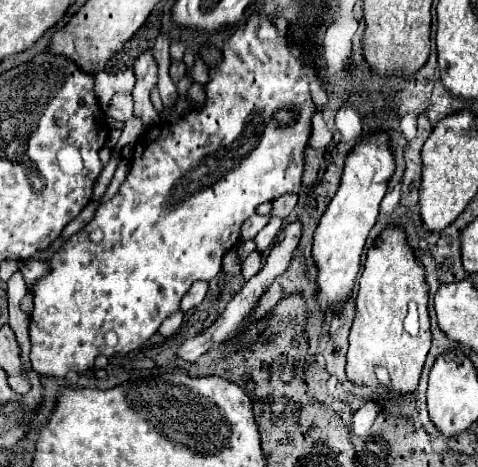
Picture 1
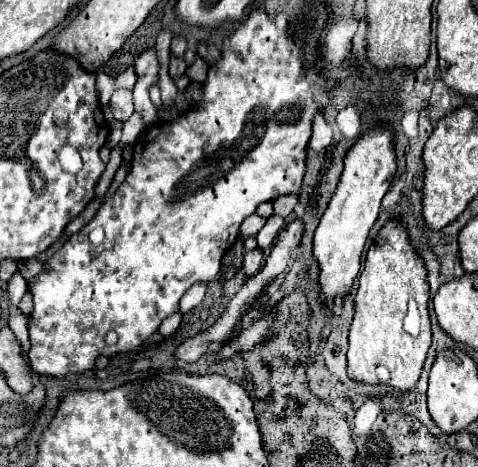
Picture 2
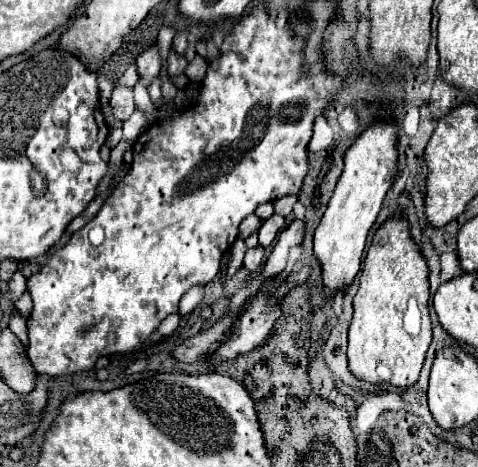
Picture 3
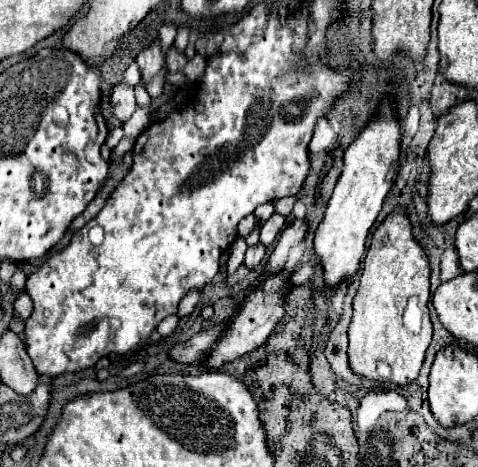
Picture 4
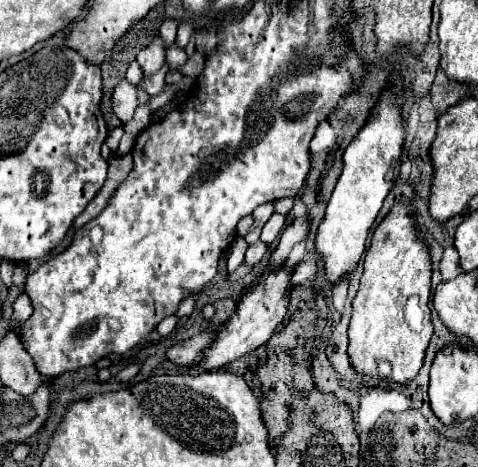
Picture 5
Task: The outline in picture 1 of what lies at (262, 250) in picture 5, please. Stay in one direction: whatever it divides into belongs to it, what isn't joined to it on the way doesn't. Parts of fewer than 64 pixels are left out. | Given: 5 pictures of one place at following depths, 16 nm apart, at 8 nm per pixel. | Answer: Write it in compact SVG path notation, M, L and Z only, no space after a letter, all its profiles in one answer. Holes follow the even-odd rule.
M258 250L250 252L244 262L242 262L242 274L244 274L244 280L250 280L252 276L258 274L258 270L262 268L262 254Z

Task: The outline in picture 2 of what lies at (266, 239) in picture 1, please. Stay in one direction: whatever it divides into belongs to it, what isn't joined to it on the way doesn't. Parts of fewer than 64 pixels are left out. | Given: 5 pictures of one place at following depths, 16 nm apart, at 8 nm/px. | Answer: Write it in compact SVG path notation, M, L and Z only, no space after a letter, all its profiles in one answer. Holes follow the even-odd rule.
M270 216L266 220L266 224L262 226L262 230L258 232L258 248L268 248L274 242L274 238L278 236L278 232L280 232L282 226L284 226L284 218Z

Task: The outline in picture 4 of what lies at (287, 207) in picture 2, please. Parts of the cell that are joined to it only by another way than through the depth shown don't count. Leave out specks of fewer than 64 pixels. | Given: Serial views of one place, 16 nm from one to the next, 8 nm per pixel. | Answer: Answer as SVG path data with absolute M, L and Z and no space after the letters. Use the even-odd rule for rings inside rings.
M294 196L280 198L280 200L276 200L276 202L274 202L274 208L276 208L276 212L278 212L278 214L282 214L282 216L288 216L288 214L292 212L292 206L294 206L294 202L296 202L296 198L294 198Z

